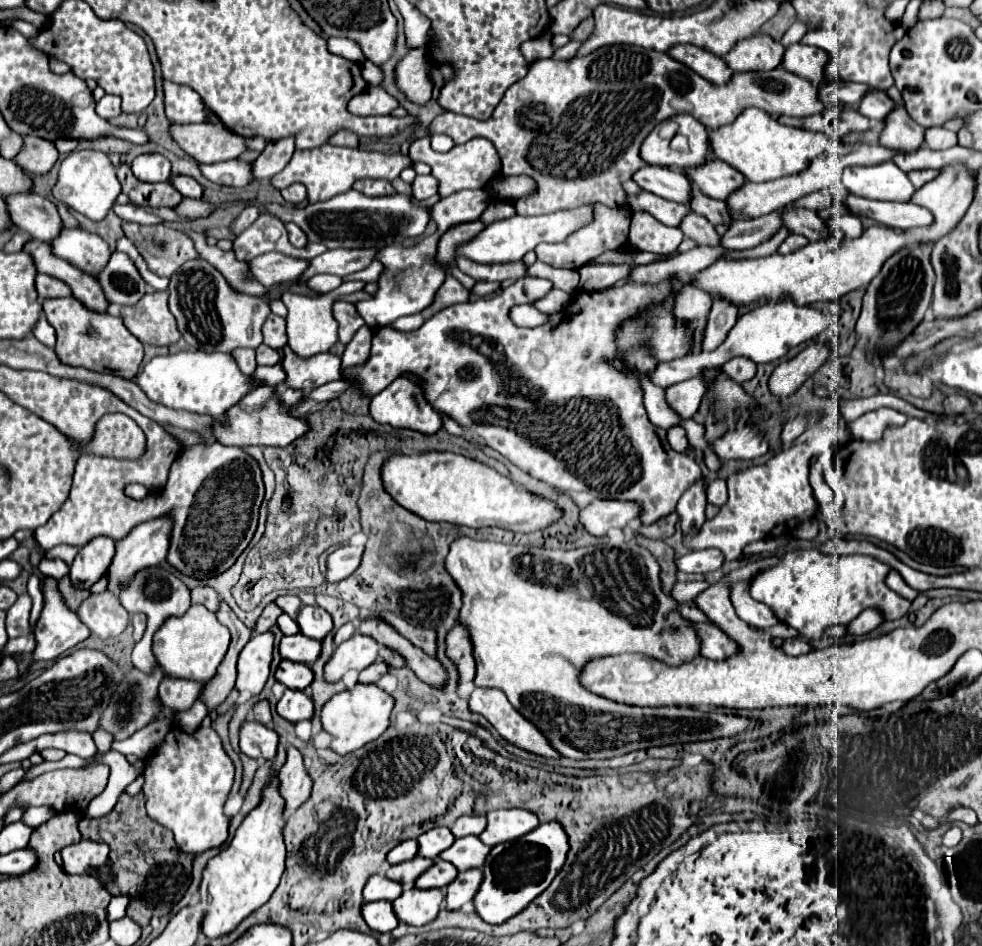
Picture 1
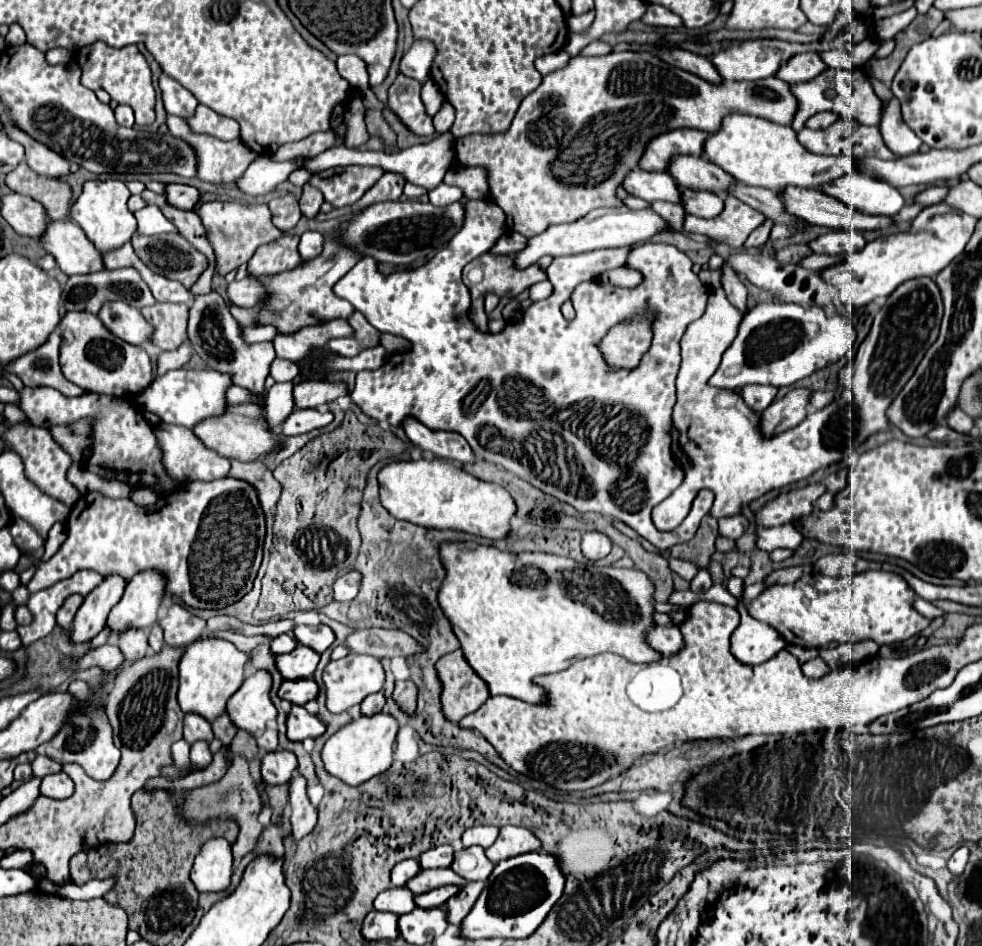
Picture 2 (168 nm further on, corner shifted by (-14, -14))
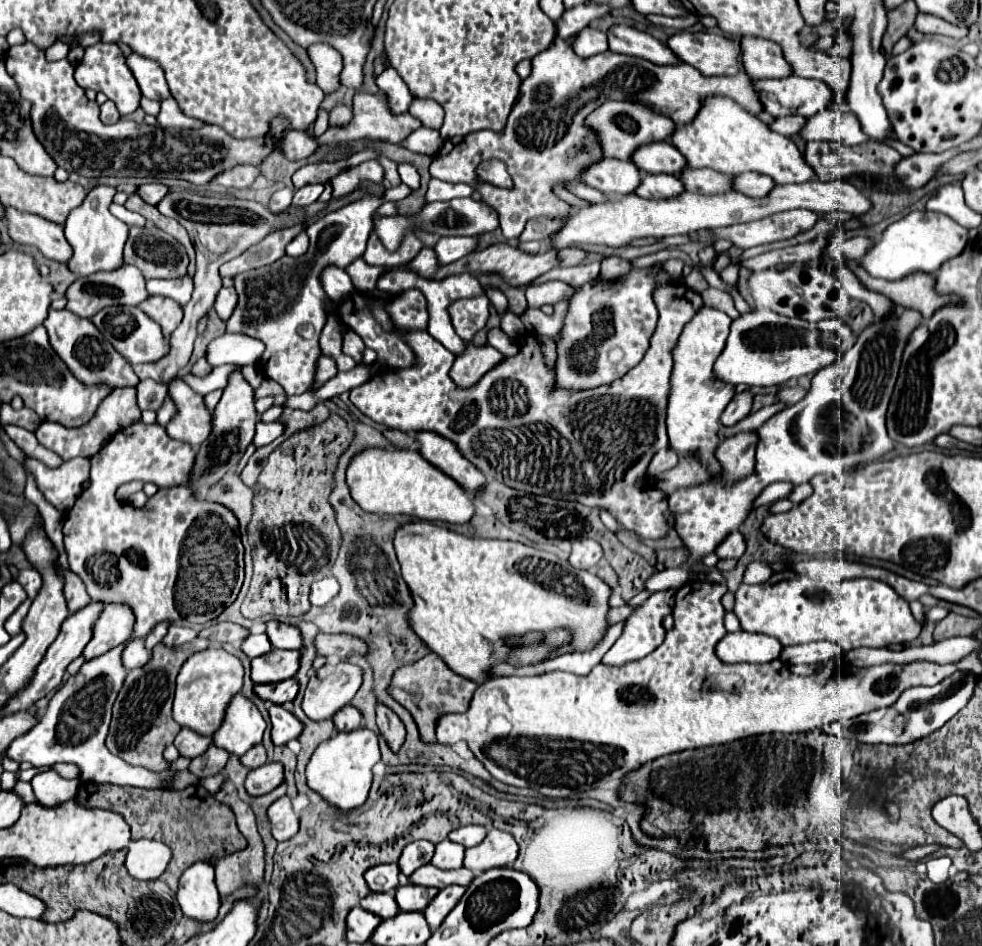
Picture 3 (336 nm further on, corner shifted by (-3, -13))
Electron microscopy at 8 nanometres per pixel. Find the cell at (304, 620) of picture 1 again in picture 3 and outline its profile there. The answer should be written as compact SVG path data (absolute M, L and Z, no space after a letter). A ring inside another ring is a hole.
M267 620L265 634L273 648L279 648L279 650L299 650L301 648L301 634L295 626L287 626L279 620Z

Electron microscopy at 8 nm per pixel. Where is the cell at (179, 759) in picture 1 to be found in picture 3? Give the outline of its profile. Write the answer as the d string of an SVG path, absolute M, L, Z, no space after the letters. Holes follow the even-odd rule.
M197 862L183 872L177 902L187 918L193 918L201 924L217 918L219 894L215 890L215 870L209 862Z

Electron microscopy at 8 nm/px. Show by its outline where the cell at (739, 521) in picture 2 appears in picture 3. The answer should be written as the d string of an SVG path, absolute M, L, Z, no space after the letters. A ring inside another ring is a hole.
M735 530L735 534L727 536L727 540L719 546L719 550L715 550L715 554L721 560L723 558L735 558L735 560L739 560L743 556L743 552L745 552L745 540L743 540L743 536L737 530Z

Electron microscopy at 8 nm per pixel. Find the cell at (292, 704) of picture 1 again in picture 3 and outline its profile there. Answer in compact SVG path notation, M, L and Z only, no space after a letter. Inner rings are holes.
M271 706L269 716L271 716L271 726L273 726L271 738L273 738L275 746L287 744L289 740L299 738L303 724L291 712L287 712L283 706Z

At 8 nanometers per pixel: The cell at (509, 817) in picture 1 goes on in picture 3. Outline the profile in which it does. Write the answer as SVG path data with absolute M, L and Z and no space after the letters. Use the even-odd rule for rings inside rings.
M501 830L487 832L485 840L473 848L465 850L463 866L473 870L475 874L483 874L491 868L505 868L511 866L517 858L517 842L511 834Z

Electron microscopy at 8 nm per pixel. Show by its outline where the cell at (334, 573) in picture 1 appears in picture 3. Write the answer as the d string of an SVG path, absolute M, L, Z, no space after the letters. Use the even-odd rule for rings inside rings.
M325 576L325 578L311 584L309 602L311 602L311 606L325 606L331 598L335 598L337 592L339 592L339 584L335 582L335 578Z

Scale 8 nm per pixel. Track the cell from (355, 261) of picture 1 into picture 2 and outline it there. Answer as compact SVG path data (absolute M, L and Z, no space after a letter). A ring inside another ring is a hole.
M214 289L204 295L194 295L188 311L188 341L208 369L218 369L234 375L234 385L246 387L254 393L264 391L264 379L270 373L270 363L276 359L272 341L246 343L242 325L232 317L228 301Z

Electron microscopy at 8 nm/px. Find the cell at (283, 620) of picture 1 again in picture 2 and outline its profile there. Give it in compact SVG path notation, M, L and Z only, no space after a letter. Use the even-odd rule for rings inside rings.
M278 635L278 637L272 639L272 645L270 645L272 653L276 653L276 655L290 653L290 651L294 651L296 647L298 647L298 641L296 641L294 635Z

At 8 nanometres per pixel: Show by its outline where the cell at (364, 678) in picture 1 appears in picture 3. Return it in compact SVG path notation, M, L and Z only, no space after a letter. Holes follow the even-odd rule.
M345 706L343 710L339 710L335 716L333 716L333 722L335 722L335 728L339 732L351 732L351 730L357 730L361 728L361 712L353 706Z

